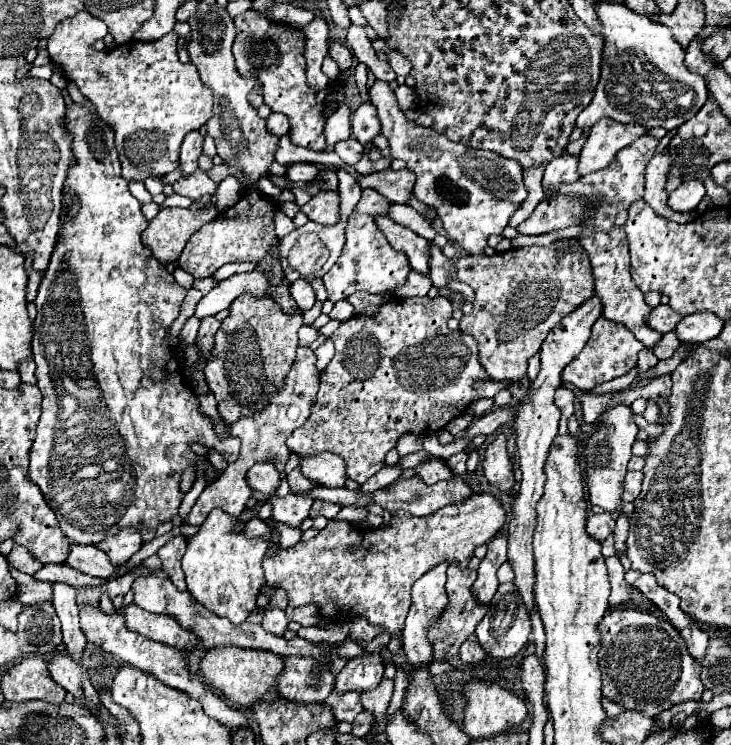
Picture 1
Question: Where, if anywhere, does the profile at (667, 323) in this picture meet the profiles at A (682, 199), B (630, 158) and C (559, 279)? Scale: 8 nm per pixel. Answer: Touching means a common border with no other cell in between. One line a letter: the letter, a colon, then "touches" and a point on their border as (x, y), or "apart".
A: apart
B: touches (651, 325)
C: apart

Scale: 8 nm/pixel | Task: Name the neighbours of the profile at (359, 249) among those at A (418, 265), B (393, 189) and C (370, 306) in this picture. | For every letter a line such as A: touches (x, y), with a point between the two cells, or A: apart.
A: touches (387, 239)
B: touches (379, 194)
C: touches (367, 292)

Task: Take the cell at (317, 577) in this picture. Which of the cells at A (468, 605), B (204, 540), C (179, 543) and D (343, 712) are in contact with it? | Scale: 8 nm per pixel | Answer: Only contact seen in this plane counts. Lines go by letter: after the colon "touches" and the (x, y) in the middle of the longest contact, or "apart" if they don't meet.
A: touches (458, 567)
B: touches (264, 571)
C: apart
D: apart

